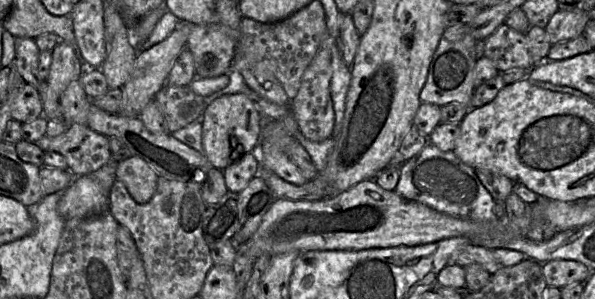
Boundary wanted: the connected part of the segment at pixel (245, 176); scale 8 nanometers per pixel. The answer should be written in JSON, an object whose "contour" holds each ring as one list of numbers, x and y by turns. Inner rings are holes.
{"contour":[[251,151,240,158,235,158,223,170,224,180,229,193,238,194,257,175,258,170,259,161,256,152]]}

